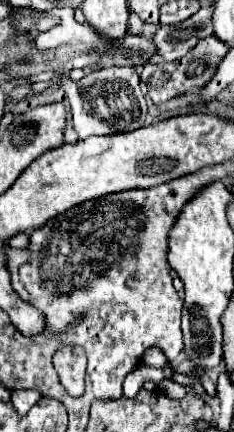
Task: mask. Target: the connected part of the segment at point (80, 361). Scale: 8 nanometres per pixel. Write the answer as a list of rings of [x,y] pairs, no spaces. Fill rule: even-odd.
[[[61,345],[53,355],[53,365],[59,373],[61,385],[71,397],[81,397],[85,391],[85,351],[77,345]]]

